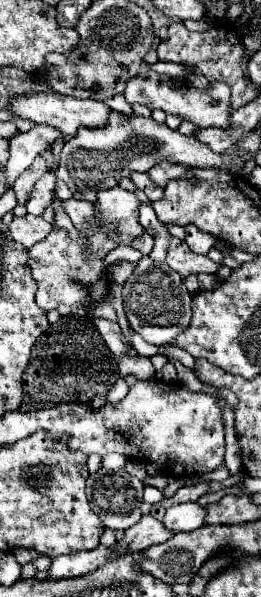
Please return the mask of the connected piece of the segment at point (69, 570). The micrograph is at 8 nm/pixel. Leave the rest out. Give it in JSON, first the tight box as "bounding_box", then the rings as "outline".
{"bounding_box":[47,545,111,579],"outline":[[[99,545],[95,551],[83,551],[79,555],[59,555],[53,559],[51,567],[47,569],[49,579],[67,579],[87,575],[95,567],[107,563],[111,559],[111,549]]]}

